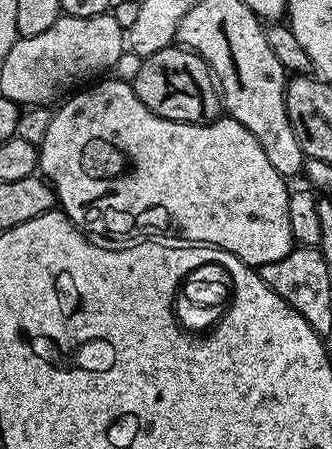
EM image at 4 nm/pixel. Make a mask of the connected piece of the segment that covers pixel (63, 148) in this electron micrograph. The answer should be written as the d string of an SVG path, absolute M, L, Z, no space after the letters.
M128 79L105 80L102 84L95 85L94 88L87 87L89 86L74 91L60 105L62 108L53 112L47 134L43 134L43 142L39 145L40 175L52 186L55 200L67 206L69 215L73 215L77 220L95 220L105 214L108 234L115 225L128 226L133 222L141 234L166 232L169 235L166 237L176 238L181 242L222 248L235 254L235 258L239 258L254 270L260 270L267 262L279 262L279 258L287 258L289 251L295 247L291 234L291 222L287 222L287 202L291 188L290 185L285 185L288 184L286 177L281 176L279 170L275 170L275 166L271 166L271 158L267 158L261 143L244 126L228 118L218 118L211 124L184 124L167 118L159 118L151 110L147 110L143 102L139 102L132 83Z

